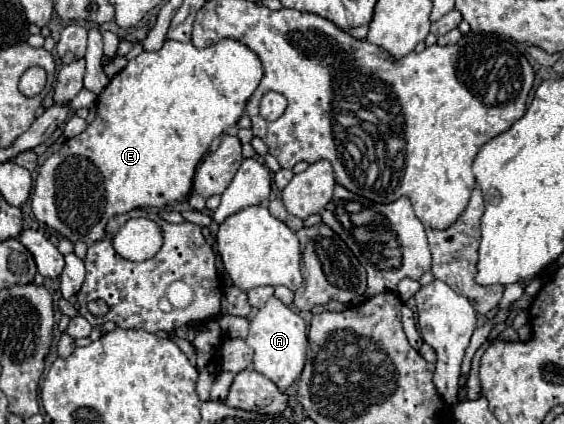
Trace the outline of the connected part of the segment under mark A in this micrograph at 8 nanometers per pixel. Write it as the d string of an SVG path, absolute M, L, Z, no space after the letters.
M270 297L268 303L258 309L256 317L250 323L250 333L246 337L246 343L254 349L254 369L266 375L270 381L274 381L282 391L288 389L300 377L308 347L306 323L280 299Z

